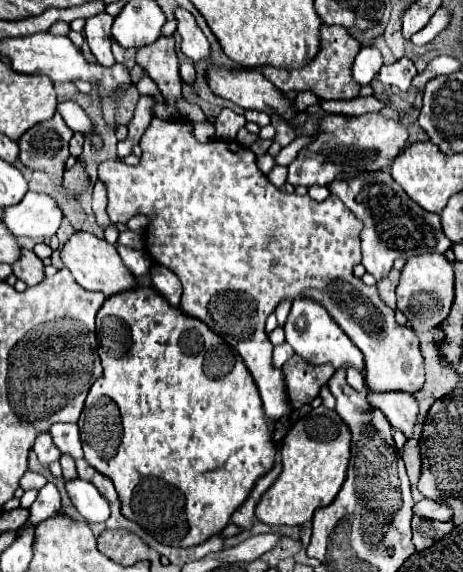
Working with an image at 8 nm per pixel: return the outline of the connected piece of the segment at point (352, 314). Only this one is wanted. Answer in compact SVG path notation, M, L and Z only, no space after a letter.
M153 119L139 141L139 147L133 147L133 155L137 157L143 151L135 167L119 161L105 161L99 165L99 181L105 183L109 197L109 219L113 223L127 223L135 215L147 217L145 249L149 257L171 269L183 283L181 311L207 323L211 331L219 333L221 339L239 351L257 383L267 421L277 421L291 411L283 371L273 365L273 345L265 333L267 317L285 299L295 301L307 297L327 309L365 355L369 389L415 393L423 385L425 369L415 331L395 321L393 309L381 301L377 287L367 287L377 283L371 274L366 272L363 281L353 275L353 267L361 263L359 231L363 225L347 207L343 207L341 199L331 195L327 201L317 203L309 195L287 195L271 185L261 173L251 149L235 139L211 139L201 143L195 139L193 125L187 121Z

